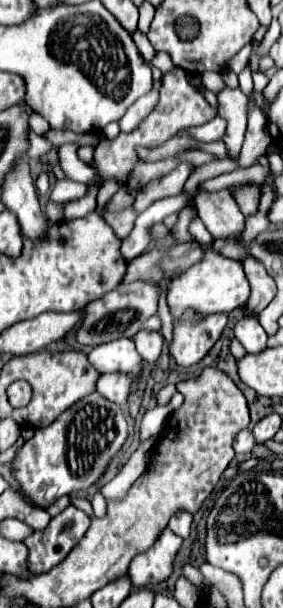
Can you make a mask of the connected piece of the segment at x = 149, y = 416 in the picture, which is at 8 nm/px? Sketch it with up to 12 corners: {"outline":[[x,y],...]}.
{"outline":[[176,392],[164,406],[148,410],[140,424],[140,440],[164,428],[168,416],[182,406]]}

